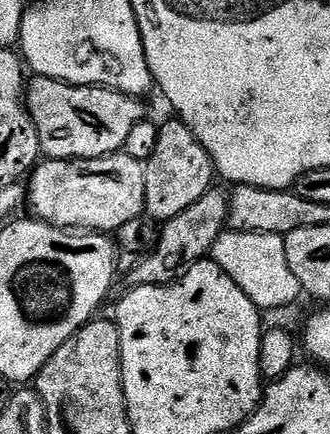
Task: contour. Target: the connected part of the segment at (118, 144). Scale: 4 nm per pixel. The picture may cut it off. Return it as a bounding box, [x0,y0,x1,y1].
[24,77,146,159]

